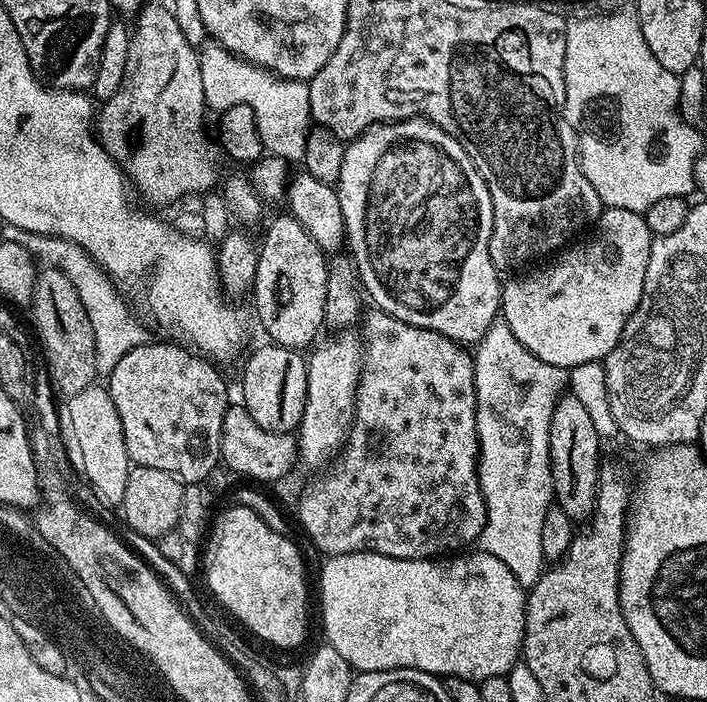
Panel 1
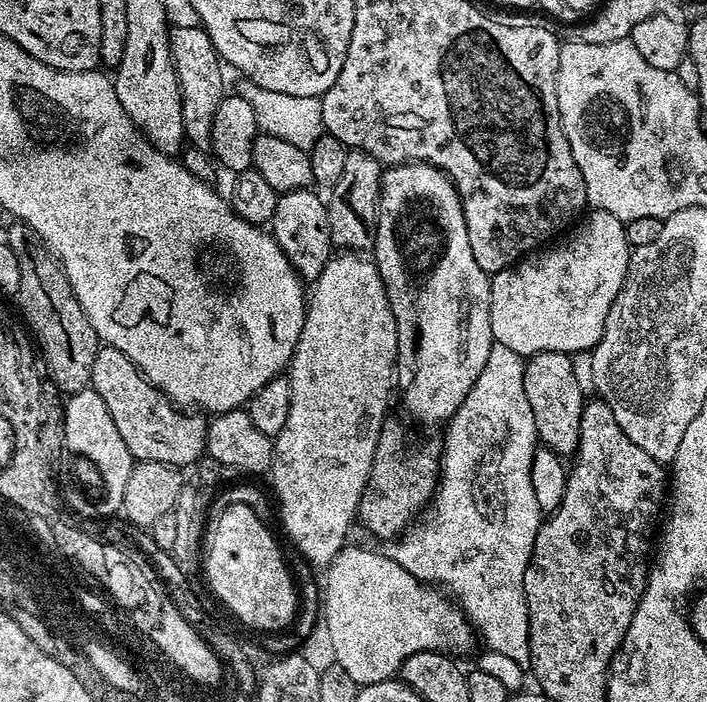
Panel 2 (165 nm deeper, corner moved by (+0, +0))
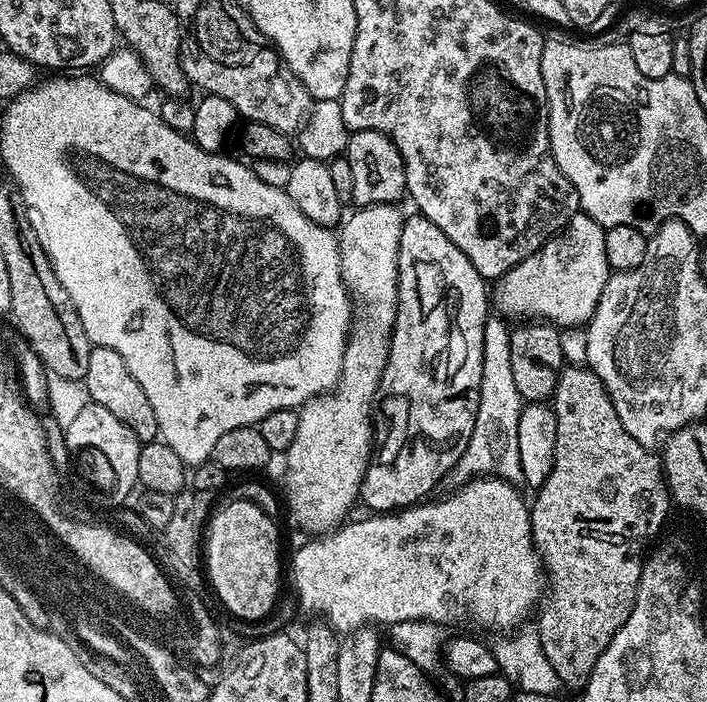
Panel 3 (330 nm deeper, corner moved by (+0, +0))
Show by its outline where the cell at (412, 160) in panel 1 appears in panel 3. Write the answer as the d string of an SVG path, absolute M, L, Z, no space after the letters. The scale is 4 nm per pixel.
M419 214L409 215L402 226L402 238L398 246L398 306L396 307L396 321L392 331L392 341L390 342L390 354L386 366L382 370L380 385L376 391L374 405L374 447L369 458L368 468L362 478L359 499L365 506L376 514L395 512L402 508L411 508L414 504L419 504L425 498L431 497L436 487L440 484L440 479L444 475L451 473L457 462L462 458L466 446L470 442L470 434L474 430L474 422L478 414L478 402L480 401L480 383L482 382L482 350L484 349L484 327L490 315L490 288L483 276L474 270L470 258L434 226L426 217Z

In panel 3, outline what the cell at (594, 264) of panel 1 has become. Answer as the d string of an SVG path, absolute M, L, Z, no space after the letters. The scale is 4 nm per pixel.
M575 212L563 230L495 281L495 311L504 318L513 316L516 322L547 322L561 329L587 325L610 275L605 231L585 212Z

